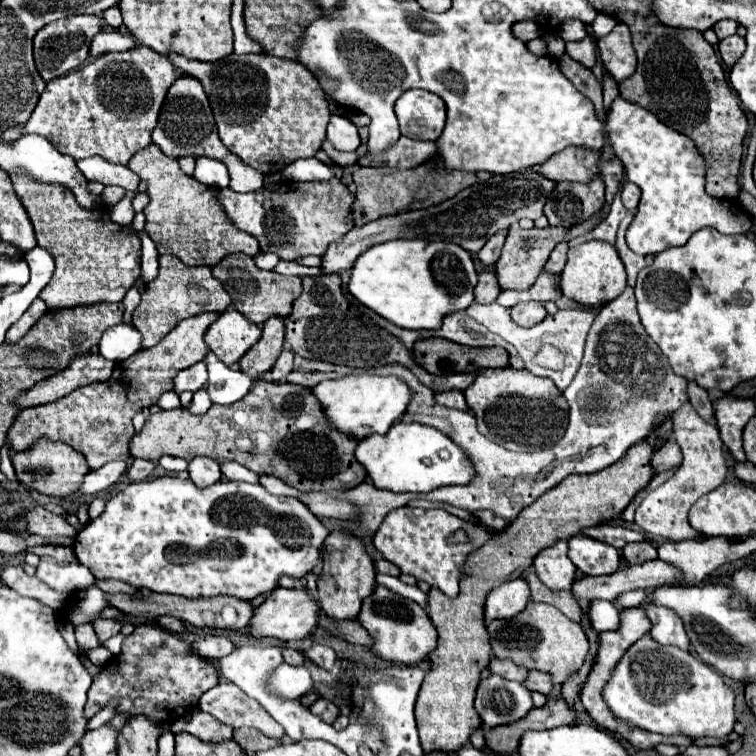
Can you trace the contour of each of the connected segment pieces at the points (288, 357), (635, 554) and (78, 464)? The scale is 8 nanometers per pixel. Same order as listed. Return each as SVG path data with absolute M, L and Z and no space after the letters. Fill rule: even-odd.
M282 351L276 365L274 365L274 369L270 371L274 381L282 381L292 371L292 363L294 363L294 353L292 351Z
M640 541L640 543L632 543L632 545L626 545L622 549L622 557L630 563L630 565L636 565L636 563L644 563L644 561L652 561L658 557L658 551L656 547L650 543L650 541Z
M46 439L36 441L32 451L16 453L12 457L12 465L16 469L16 479L20 483L42 495L54 495L54 497L72 495L82 485L84 475L90 473L90 467L82 453L76 453L72 447L64 445L62 441L46 441Z

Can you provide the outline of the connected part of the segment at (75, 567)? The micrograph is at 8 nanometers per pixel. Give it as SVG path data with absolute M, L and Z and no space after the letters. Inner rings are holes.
M42 557L36 577L48 583L54 591L60 591L66 595L74 595L76 591L94 585L94 575L78 560L68 565L58 565L51 557Z

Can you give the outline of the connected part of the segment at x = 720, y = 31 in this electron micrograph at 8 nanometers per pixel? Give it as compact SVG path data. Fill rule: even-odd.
M722 19L712 29L716 31L718 39L726 39L726 37L730 37L730 35L736 33L736 27L738 27L738 23L734 19Z

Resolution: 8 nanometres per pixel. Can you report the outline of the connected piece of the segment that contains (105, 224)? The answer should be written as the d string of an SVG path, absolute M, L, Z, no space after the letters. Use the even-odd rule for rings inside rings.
M22 169L12 171L10 179L32 219L38 245L48 249L56 259L56 271L40 293L48 309L122 301L140 277L142 245L134 229L130 225L116 225L110 219L108 205L98 209L80 207L74 193L64 185L42 183Z

